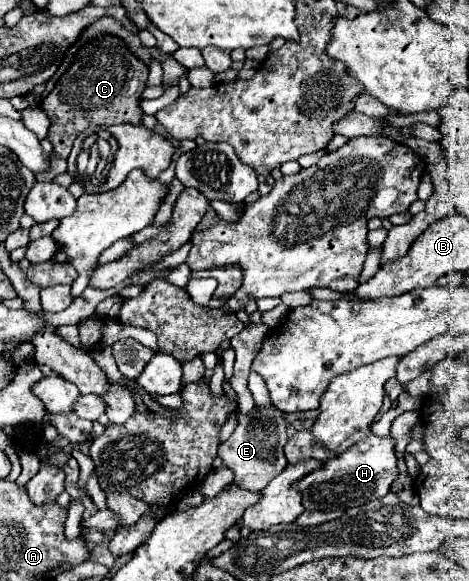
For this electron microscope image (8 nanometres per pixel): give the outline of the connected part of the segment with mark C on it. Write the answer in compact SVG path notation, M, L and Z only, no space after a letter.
M108 36L88 43L40 104L52 122L48 140L54 144L54 152L62 158L68 158L72 142L88 126L110 126L124 122L140 124L140 94L146 88L146 78L148 66L144 66L144 62L140 62L120 38Z

